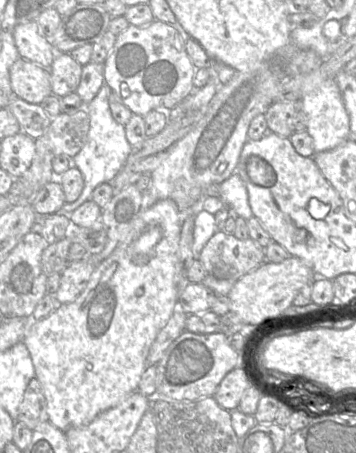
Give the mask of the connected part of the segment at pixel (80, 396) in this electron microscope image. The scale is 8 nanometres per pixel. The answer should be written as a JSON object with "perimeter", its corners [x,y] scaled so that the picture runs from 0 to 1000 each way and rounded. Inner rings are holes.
{"perimeter":[[[461,439],[438,446],[410,461],[396,461],[382,481],[368,490],[362,510],[340,525],[320,554],[270,585],[236,642],[199,669],[166,673],[143,693],[115,706],[87,706],[79,720],[65,757],[76,766],[87,786],[98,834],[115,848],[129,887],[135,932],[166,949],[185,954],[197,945],[233,943],[256,934],[264,923],[289,907],[326,898],[365,870],[388,863],[388,850],[396,828],[413,810],[413,786],[427,757],[438,748],[444,735],[469,715],[486,689],[500,682],[503,638],[492,625],[492,598],[497,598],[497,554],[511,508],[511,470],[503,466],[494,448],[480,439]],[[441,499],[452,506],[455,525],[433,547],[433,561],[410,581],[390,585],[374,576],[374,539],[379,532],[419,503]]]}

